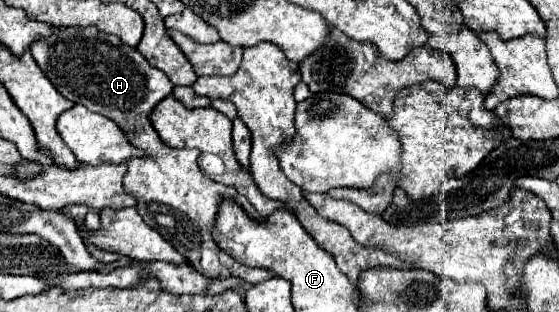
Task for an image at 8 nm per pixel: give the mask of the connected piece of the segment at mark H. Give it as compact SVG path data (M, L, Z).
M53 27L51 37L33 41L31 55L45 77L65 99L81 103L93 113L117 121L127 141L143 149L145 157L133 157L125 161L127 173L123 177L123 187L137 199L135 207L143 221L163 239L167 239L189 261L189 265L215 279L239 277L247 283L261 283L273 277L273 273L267 269L249 269L227 257L227 253L217 249L211 237L217 207L223 197L241 203L241 207L253 219L261 219L259 213L233 187L215 183L201 173L197 165L197 149L173 149L163 145L157 137L157 131L151 129L151 109L173 91L173 83L163 71L151 67L137 49L125 45L119 37L101 33L97 27Z

